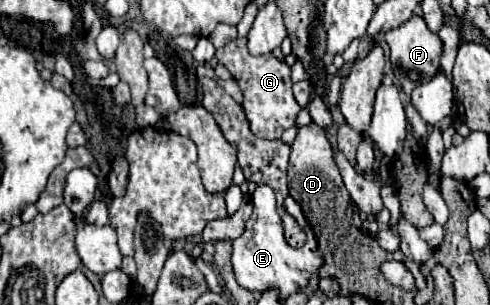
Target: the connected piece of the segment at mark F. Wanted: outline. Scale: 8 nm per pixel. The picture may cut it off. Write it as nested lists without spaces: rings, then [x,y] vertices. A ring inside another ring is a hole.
[[[413,16],[407,22],[403,22],[399,28],[379,34],[379,40],[385,40],[389,44],[393,72],[399,78],[399,82],[407,94],[413,88],[417,88],[419,84],[429,82],[429,78],[433,78],[441,70],[439,60],[441,60],[441,52],[443,52],[443,42],[435,32],[431,32],[427,28],[427,24],[421,16]]]

